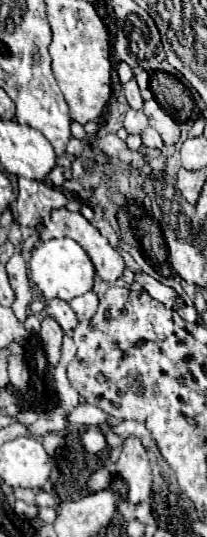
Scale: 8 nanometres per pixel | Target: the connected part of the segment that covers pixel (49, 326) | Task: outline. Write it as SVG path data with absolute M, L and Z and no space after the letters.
M47 316L47 318L41 322L41 332L39 332L39 334L41 334L43 344L45 344L45 350L47 350L49 368L53 368L53 366L59 362L63 330L61 330L61 326L59 326L51 316Z

